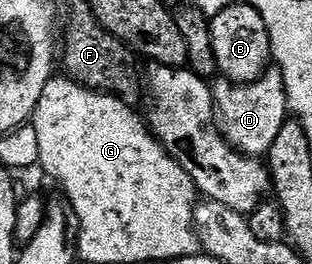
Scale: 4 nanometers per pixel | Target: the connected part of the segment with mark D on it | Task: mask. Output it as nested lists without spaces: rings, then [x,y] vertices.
[[[269,66],[264,74],[252,83],[226,86],[216,86],[213,91],[223,138],[244,155],[266,156],[277,138],[277,133],[281,133],[281,125],[289,121],[287,90],[278,67]]]

